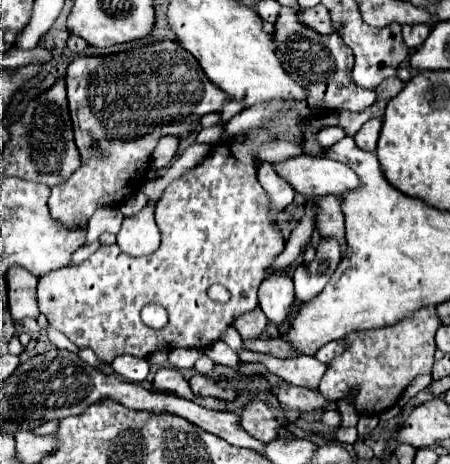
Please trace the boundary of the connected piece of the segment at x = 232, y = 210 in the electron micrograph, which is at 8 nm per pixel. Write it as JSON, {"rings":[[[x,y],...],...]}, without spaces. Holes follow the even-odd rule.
{"rings":[[[295,110],[275,112],[271,118],[263,120],[255,136],[235,136],[229,138],[229,142],[215,144],[213,152],[199,166],[185,170],[177,180],[173,180],[163,190],[155,206],[155,222],[161,230],[161,246],[153,254],[135,258],[121,252],[117,244],[101,244],[85,262],[41,276],[37,284],[37,300],[41,312],[49,320],[49,326],[61,330],[79,348],[91,348],[103,362],[113,362],[121,354],[147,358],[161,348],[207,350],[219,342],[223,332],[237,316],[257,308],[257,288],[261,284],[261,276],[285,246],[281,230],[275,222],[271,222],[269,194],[257,182],[257,152],[261,146],[275,140],[301,144],[303,136],[299,128],[301,118]],[[211,284],[225,286],[231,292],[231,300],[225,304],[209,300],[207,288]],[[147,304],[159,304],[167,310],[169,324],[165,328],[153,330],[141,322],[139,312]]]}

